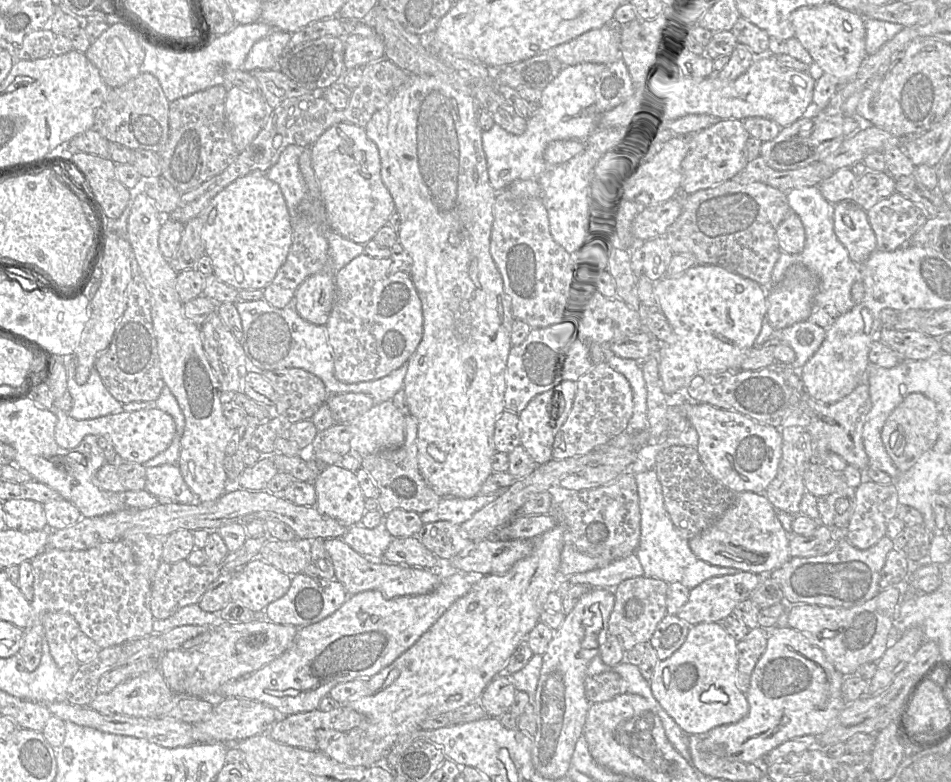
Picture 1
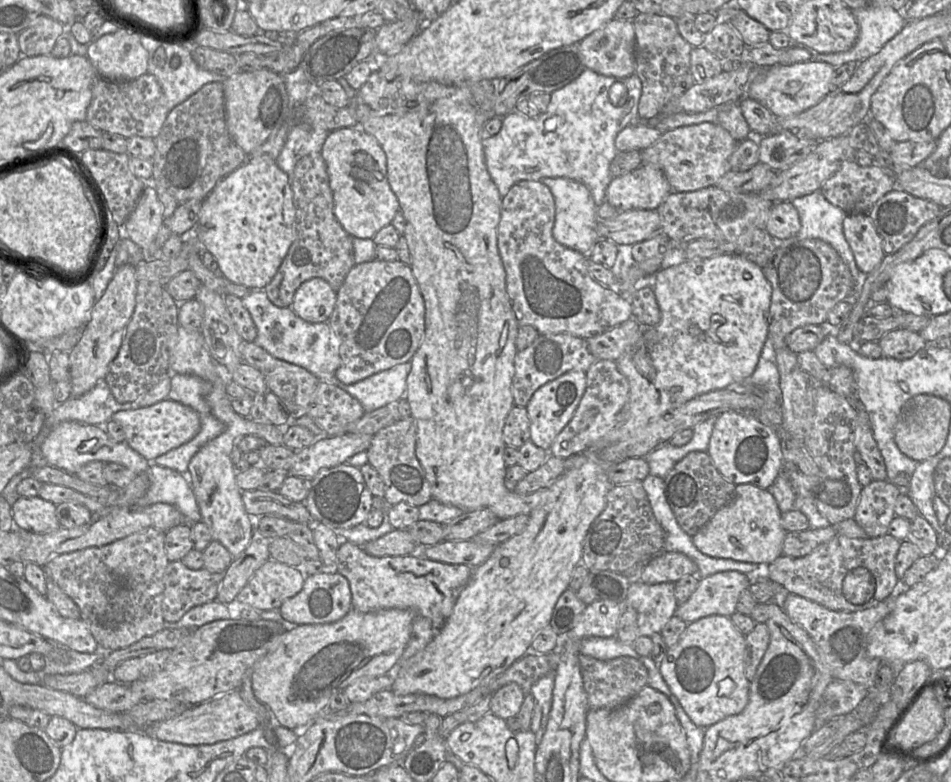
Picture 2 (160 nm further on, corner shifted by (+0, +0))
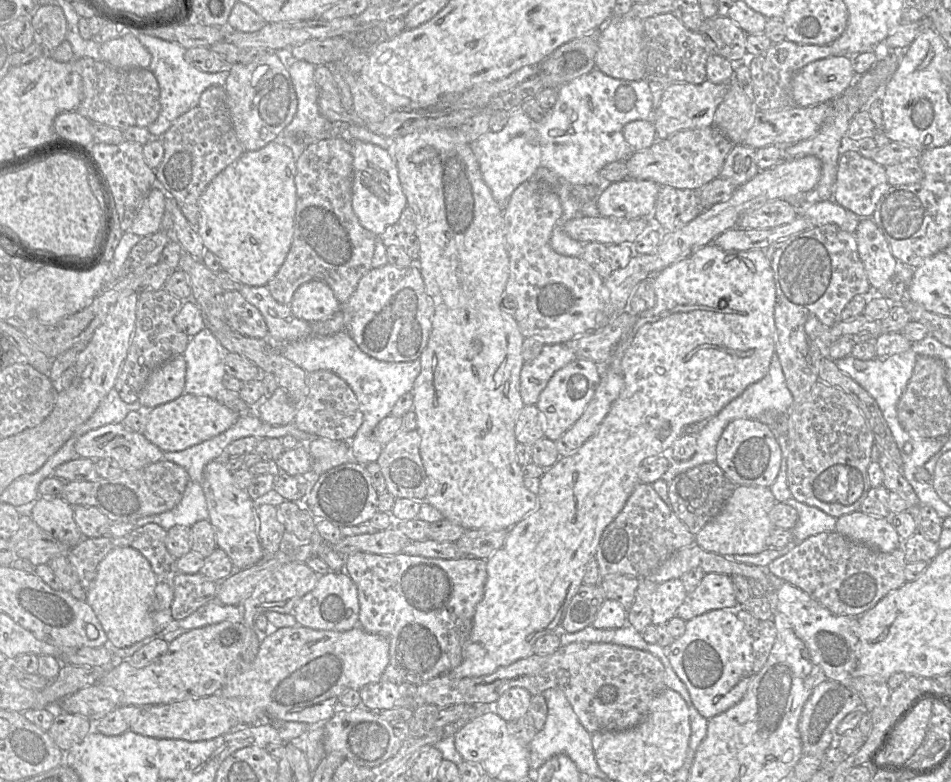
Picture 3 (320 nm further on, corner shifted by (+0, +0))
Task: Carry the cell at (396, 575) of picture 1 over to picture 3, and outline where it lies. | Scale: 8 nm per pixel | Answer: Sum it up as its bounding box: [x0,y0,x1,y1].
[345,553,486,685]

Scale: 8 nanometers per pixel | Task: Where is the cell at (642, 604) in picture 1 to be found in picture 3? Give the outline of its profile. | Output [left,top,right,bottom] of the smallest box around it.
[651,579,687,626]

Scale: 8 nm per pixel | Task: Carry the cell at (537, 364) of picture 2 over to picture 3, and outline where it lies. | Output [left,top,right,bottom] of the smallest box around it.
[520,344,576,405]

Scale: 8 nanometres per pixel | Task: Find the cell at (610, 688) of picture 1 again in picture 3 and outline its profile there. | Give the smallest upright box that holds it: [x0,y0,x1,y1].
[417,642,667,734]

